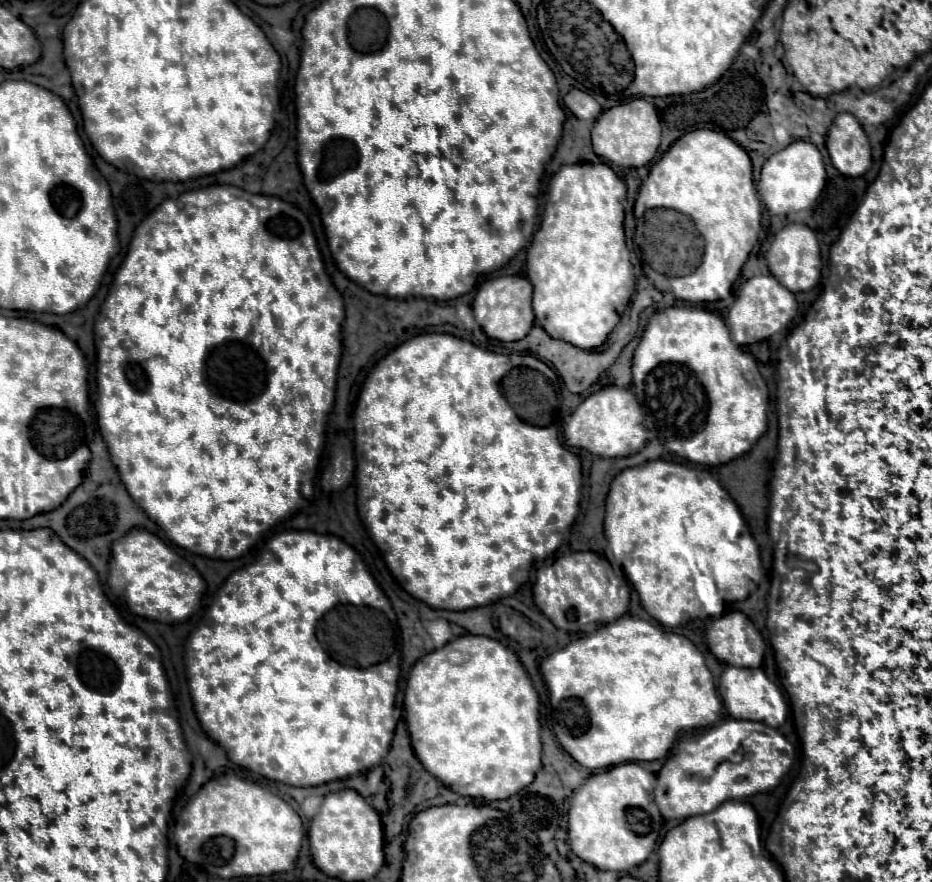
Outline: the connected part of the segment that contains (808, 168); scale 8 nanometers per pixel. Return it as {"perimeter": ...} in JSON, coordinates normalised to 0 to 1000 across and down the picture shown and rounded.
{"perimeter":[[[853,159],[838,172],[823,179],[817,193],[817,202],[812,206],[812,220],[823,234],[823,238],[832,245],[844,245],[849,240],[859,240],[870,236],[881,215],[885,213],[885,186],[881,172],[864,159]]]}

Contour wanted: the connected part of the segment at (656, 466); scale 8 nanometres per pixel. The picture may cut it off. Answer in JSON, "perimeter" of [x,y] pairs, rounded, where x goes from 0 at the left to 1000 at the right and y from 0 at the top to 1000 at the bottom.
{"perimeter":[[[698,522],[690,528],[668,533],[656,546],[648,603],[651,612],[648,629],[659,649],[660,643],[667,645],[668,650],[671,646],[670,652],[683,669],[694,696],[716,712],[735,707],[744,701],[763,701],[783,694],[788,684],[799,680],[822,651],[813,618],[799,596],[791,571],[763,540],[763,535],[752,531],[716,522]]]}

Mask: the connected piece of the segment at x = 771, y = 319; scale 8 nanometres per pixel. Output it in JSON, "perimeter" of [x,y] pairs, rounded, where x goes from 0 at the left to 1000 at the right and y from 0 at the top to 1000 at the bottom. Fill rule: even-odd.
{"perimeter":[[[808,313],[804,315],[797,324],[795,331],[789,340],[789,345],[782,351],[780,358],[780,370],[784,374],[784,383],[793,390],[793,392],[804,392],[817,385],[823,385],[825,381],[834,379],[836,374],[840,374],[855,356],[855,340],[853,333],[847,331],[844,327],[840,327],[832,313]]]}

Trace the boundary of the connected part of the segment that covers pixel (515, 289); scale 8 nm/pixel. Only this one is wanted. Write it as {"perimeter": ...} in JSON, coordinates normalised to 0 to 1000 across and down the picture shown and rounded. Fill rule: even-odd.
{"perimeter":[[[535,313],[518,320],[512,329],[512,336],[508,340],[508,354],[510,363],[516,367],[520,379],[525,383],[538,385],[538,388],[553,388],[565,381],[565,376],[572,370],[572,349],[570,349],[570,333],[572,324],[561,313]]]}

